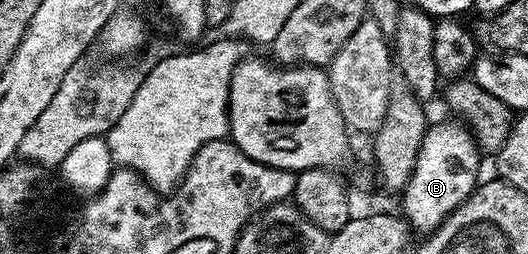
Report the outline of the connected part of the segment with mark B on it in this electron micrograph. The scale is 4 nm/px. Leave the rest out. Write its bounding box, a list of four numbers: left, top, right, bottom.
[402,123,482,234]

